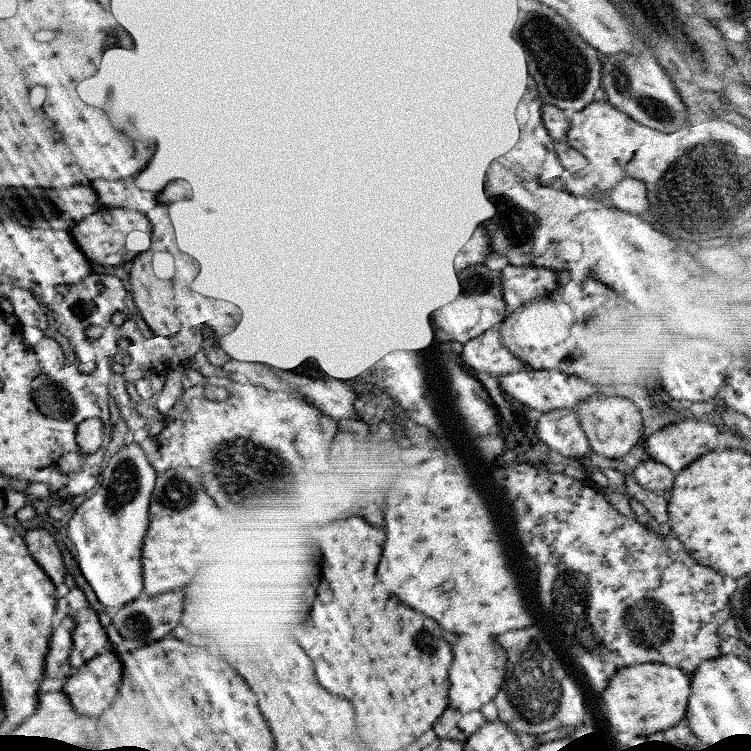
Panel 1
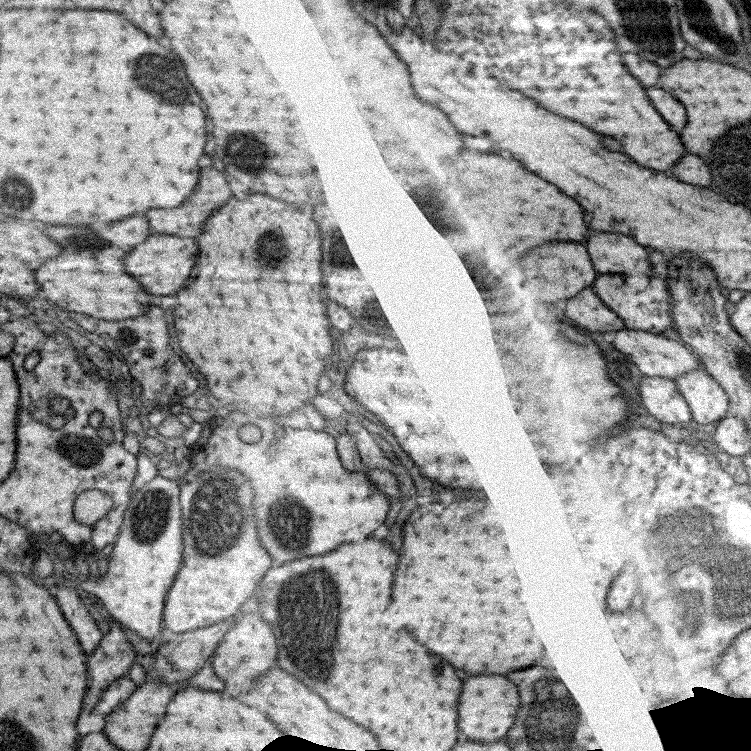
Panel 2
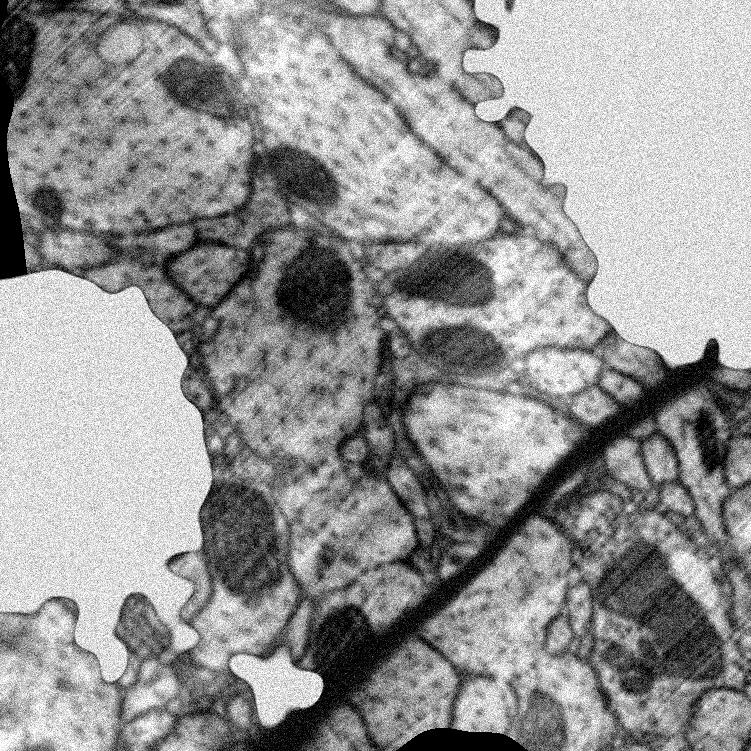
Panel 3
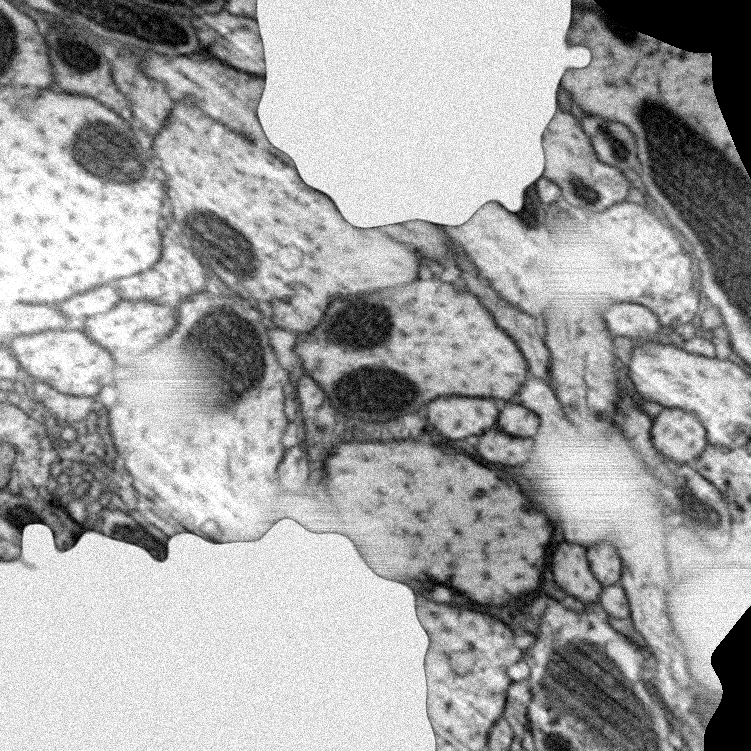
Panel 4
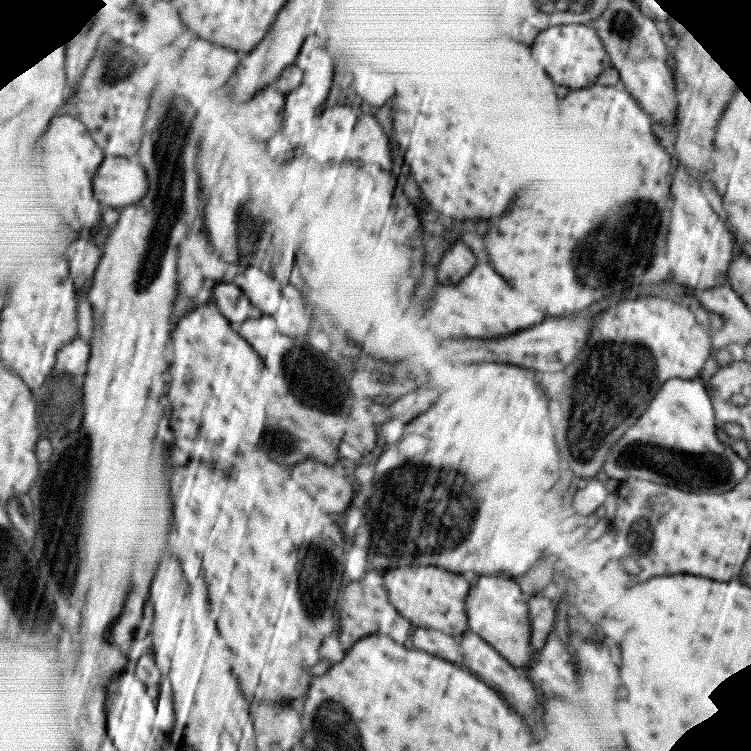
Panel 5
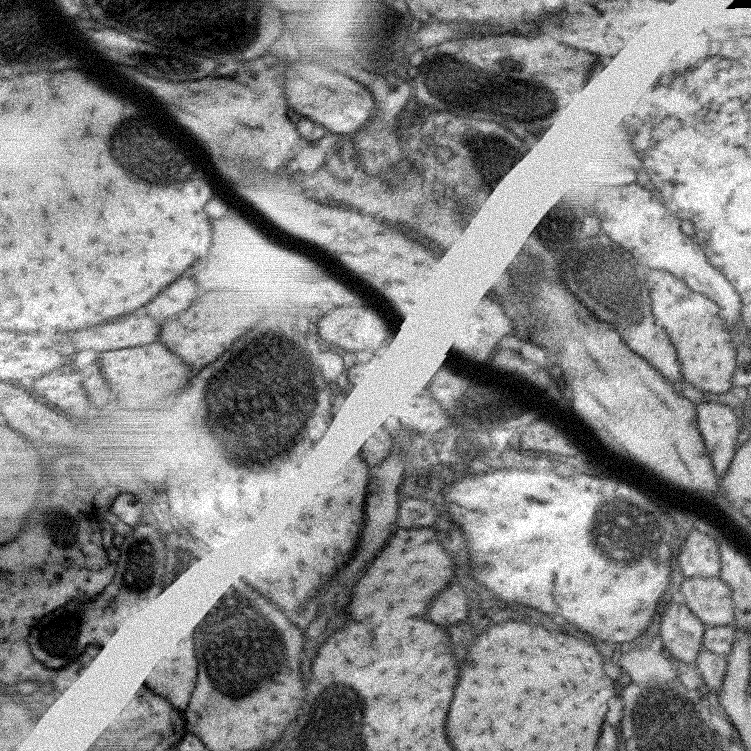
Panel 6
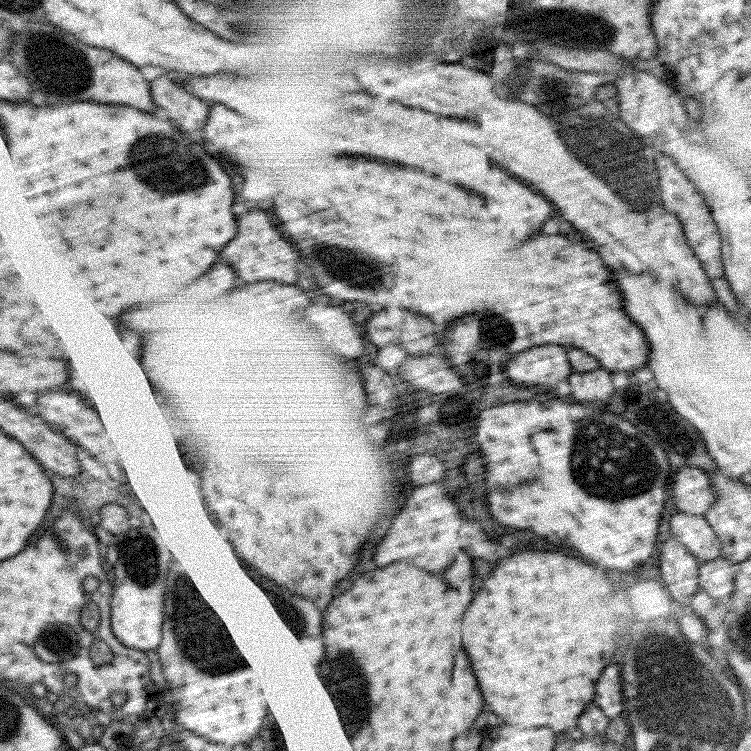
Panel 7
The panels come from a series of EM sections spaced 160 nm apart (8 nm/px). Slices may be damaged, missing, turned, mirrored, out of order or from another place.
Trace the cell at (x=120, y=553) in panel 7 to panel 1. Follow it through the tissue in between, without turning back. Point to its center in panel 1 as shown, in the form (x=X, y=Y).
(x=108, y=529)

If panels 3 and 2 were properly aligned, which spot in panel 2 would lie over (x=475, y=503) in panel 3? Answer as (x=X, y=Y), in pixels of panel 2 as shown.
(x=455, y=471)

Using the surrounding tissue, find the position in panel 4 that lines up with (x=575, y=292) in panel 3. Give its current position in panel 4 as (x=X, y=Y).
(x=468, y=332)

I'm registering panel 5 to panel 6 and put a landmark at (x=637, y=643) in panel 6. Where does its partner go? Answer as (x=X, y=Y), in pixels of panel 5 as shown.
(x=350, y=79)

